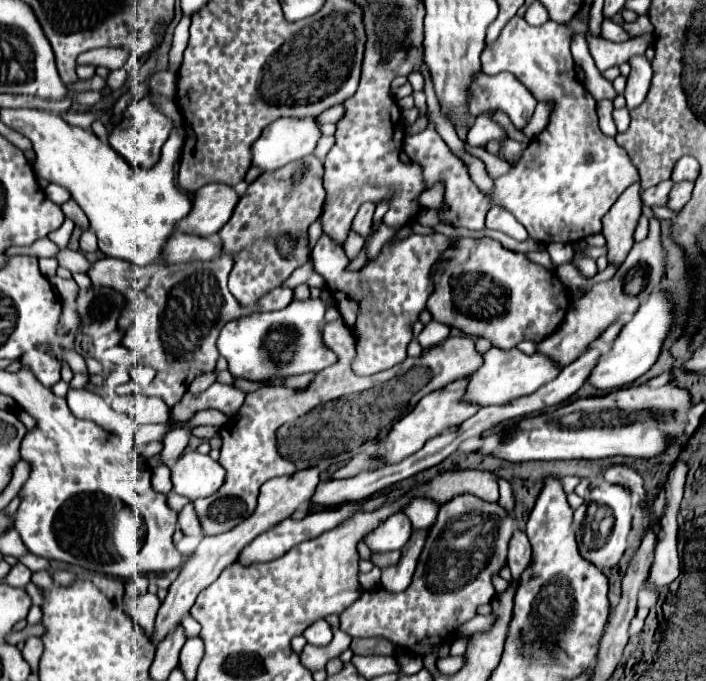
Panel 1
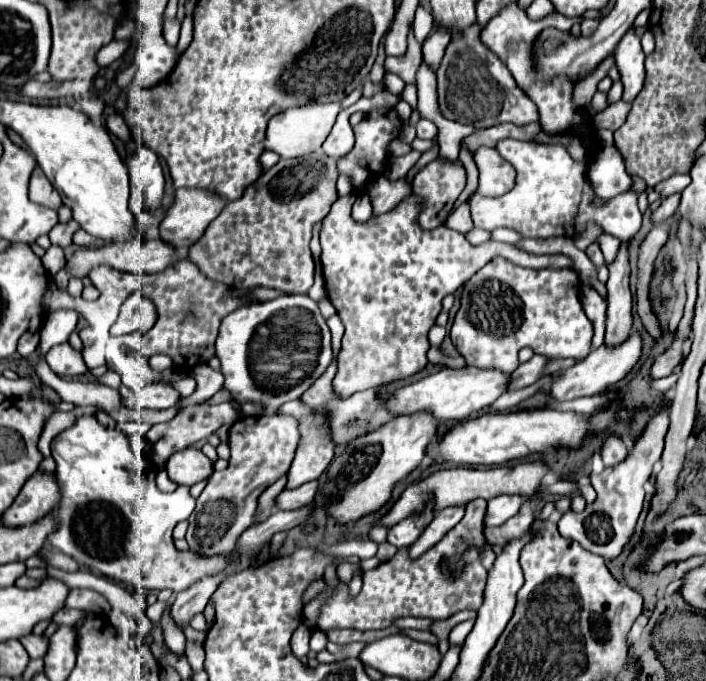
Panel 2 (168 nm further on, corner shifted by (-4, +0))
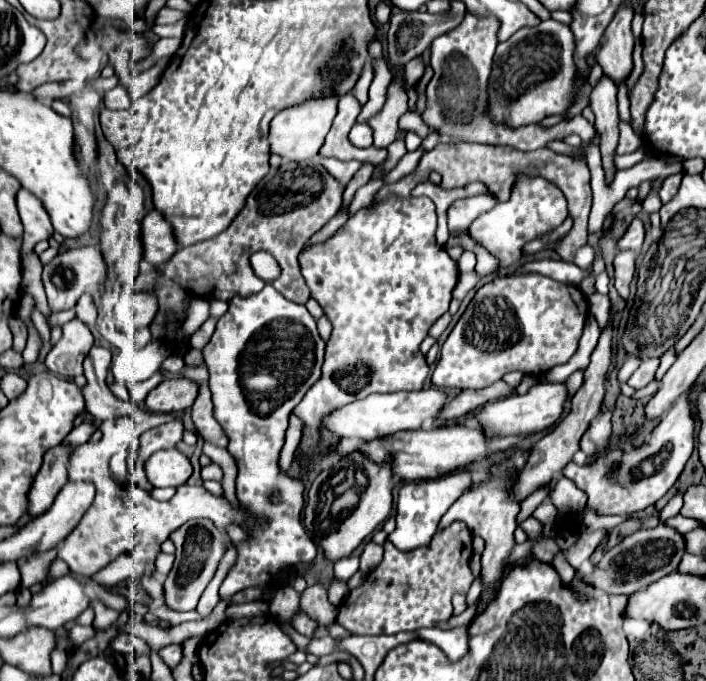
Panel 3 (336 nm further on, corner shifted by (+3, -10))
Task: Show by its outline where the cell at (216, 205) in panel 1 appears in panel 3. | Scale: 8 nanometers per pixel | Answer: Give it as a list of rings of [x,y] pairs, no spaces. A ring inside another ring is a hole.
[[[151,210],[141,224],[143,258],[153,266],[165,264],[179,250],[179,242],[167,218],[159,210]]]

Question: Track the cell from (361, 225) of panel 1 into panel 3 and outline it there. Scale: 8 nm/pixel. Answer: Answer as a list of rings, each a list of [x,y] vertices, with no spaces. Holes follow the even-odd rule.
[[[441,142],[431,152],[425,152],[421,156],[417,168],[411,174],[407,174],[405,178],[401,178],[401,180],[397,180],[393,184],[385,184],[375,194],[375,202],[387,200],[391,196],[409,198],[415,184],[425,182],[429,178],[431,170],[437,170],[443,176],[443,186],[445,188],[465,186],[465,184],[469,184],[473,180],[479,180],[479,182],[487,184],[487,188],[493,190],[501,202],[505,202],[509,198],[511,186],[513,186],[513,180],[515,180],[517,172],[525,172],[527,176],[545,176],[563,190],[563,194],[565,194],[565,198],[569,202],[569,212],[573,214],[573,228],[563,238],[563,242],[557,246],[557,254],[565,262],[571,262],[573,256],[575,256],[575,250],[579,250],[579,248],[583,248],[587,244],[587,218],[589,218],[589,210],[591,210],[591,186],[589,186],[591,174],[589,174],[589,166],[587,166],[585,156],[579,156],[579,158],[563,156],[563,154],[557,154],[557,152],[549,150],[549,148],[541,148],[541,150],[535,150],[535,152],[521,152],[517,148],[507,148],[507,146],[469,144],[469,142],[455,142],[455,144]]]

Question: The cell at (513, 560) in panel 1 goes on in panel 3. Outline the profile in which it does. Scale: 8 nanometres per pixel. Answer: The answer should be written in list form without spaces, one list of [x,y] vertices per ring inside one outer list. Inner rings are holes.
[[[545,486],[545,488],[533,492],[527,500],[523,500],[523,502],[521,502],[521,510],[519,510],[519,514],[517,514],[517,524],[521,524],[523,520],[527,520],[527,518],[533,514],[533,510],[545,500],[547,494],[549,494],[549,488]]]

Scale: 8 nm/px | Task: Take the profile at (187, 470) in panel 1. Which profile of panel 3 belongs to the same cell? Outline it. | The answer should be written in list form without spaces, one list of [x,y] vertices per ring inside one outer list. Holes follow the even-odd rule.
[[[171,448],[165,452],[155,452],[147,460],[145,472],[155,488],[177,488],[189,480],[189,476],[193,474],[193,466],[187,456],[183,456],[177,448]]]

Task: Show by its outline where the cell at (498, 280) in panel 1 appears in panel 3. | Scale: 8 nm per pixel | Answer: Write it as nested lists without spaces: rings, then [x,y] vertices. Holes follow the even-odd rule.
[[[541,274],[495,278],[495,282],[487,282],[477,290],[471,304],[451,330],[449,338],[441,348],[441,356],[435,364],[431,380],[439,388],[479,390],[495,384],[507,372],[513,370],[521,370],[523,374],[543,374],[553,366],[569,362],[569,358],[577,352],[585,320],[587,320],[587,298],[581,294],[579,288],[571,284],[561,284]]]

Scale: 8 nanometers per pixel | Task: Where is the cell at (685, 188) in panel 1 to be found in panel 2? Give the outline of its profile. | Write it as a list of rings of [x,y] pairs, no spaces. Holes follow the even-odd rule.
[[[672,194],[672,196],[664,198],[662,204],[652,212],[652,224],[656,226],[656,224],[662,224],[666,218],[670,218],[676,212],[678,202],[680,202],[680,194]]]

